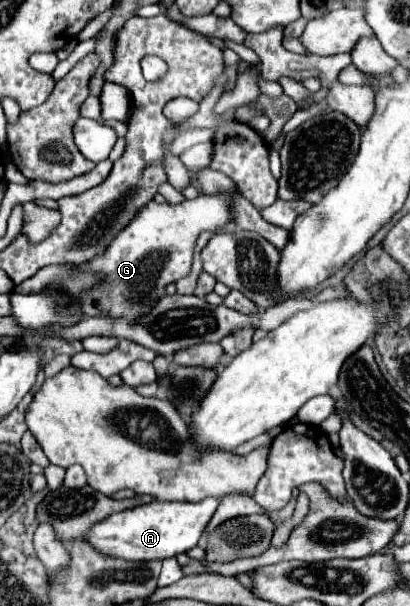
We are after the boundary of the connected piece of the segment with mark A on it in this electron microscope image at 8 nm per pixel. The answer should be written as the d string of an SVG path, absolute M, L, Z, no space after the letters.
M210 496L200 502L150 502L142 504L118 514L112 514L110 518L98 522L88 532L86 540L96 546L96 550L102 550L102 554L110 554L114 558L126 558L132 562L142 560L164 560L170 556L178 556L182 552L188 552L194 548L206 530L206 524L210 522L212 514L216 512L220 500Z

